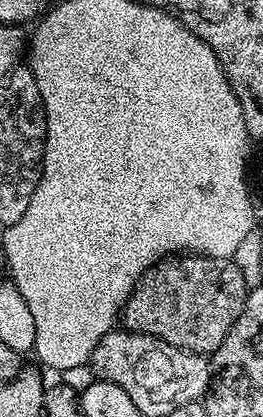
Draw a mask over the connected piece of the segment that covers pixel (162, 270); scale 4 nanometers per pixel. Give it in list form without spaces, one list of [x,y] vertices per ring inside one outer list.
[[[182,253],[177,257],[162,259],[140,276],[124,308],[124,323],[126,319],[125,326],[131,331],[143,331],[146,335],[168,341],[168,345],[176,345],[185,351],[195,351],[197,355],[209,356],[217,351],[224,337],[228,337],[232,325],[236,325],[246,304],[247,294],[244,273],[240,273],[240,269],[236,269],[231,260]]]

